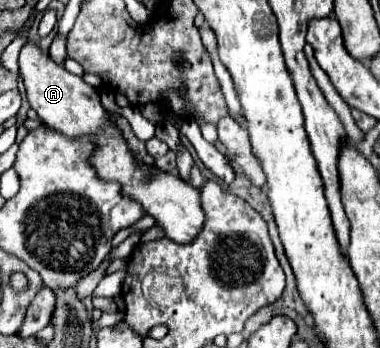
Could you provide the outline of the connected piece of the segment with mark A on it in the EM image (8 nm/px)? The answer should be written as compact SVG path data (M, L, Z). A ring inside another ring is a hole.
M35 44L23 46L19 54L19 70L25 80L29 104L39 114L45 126L59 130L67 138L95 138L95 148L89 158L89 164L99 174L99 178L119 182L123 196L135 198L143 206L147 216L153 216L157 226L163 228L165 236L175 240L177 244L187 244L199 234L205 220L199 202L199 190L183 178L157 168L155 164L145 164L137 160L123 138L123 130L111 120L109 112L101 104L99 90L87 86L81 76L75 76L63 66L55 64L47 54L41 54Z

